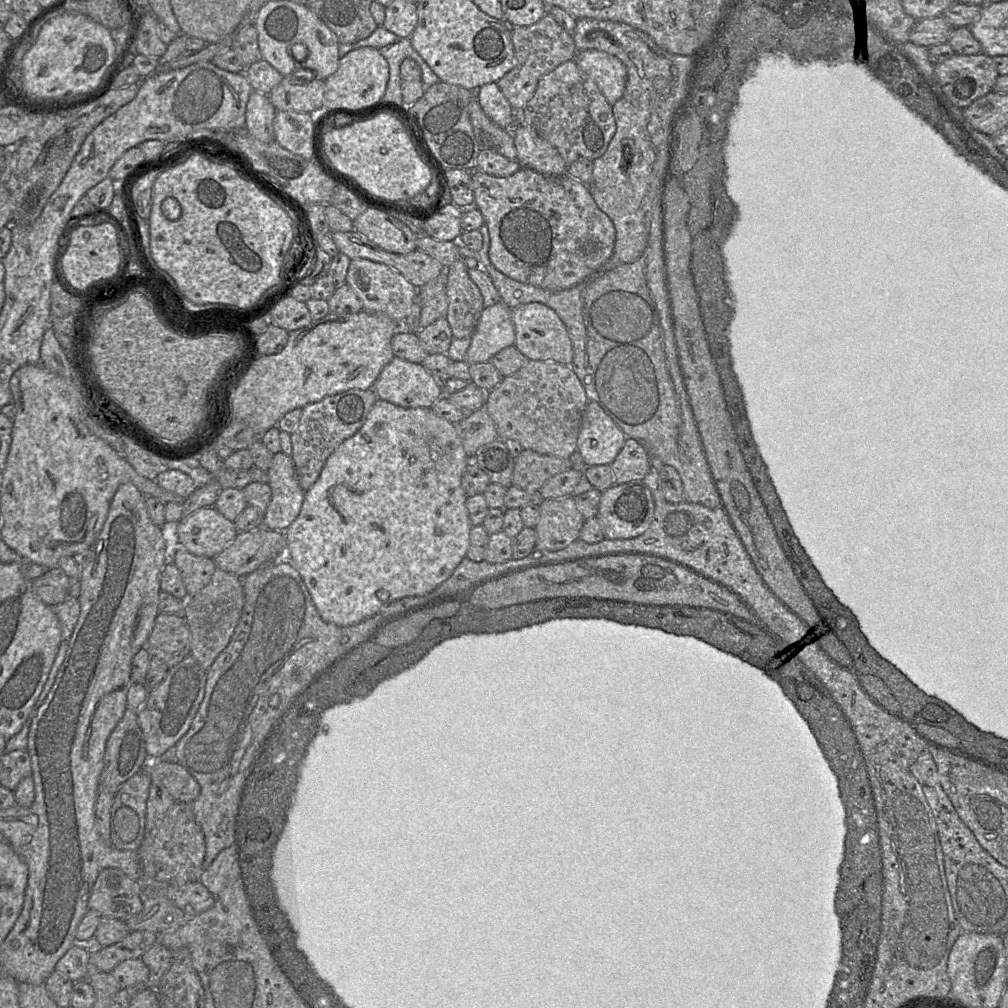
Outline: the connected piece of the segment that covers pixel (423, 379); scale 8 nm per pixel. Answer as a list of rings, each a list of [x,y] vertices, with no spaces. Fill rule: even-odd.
[[[394,356],[382,369],[373,391],[378,399],[403,408],[431,408],[443,393],[443,384],[419,363]]]

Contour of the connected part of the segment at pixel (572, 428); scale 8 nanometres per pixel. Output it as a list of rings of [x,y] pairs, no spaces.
[[[528,360],[518,371],[503,377],[501,382],[486,394],[485,409],[494,421],[500,439],[513,439],[524,449],[540,454],[570,458],[577,451],[582,417],[588,402],[585,389],[570,365]]]

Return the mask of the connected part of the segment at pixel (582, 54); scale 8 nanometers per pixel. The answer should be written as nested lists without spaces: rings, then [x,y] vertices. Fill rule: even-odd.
[[[588,49],[577,52],[573,60],[595,82],[610,105],[622,97],[627,73],[619,59],[603,51]]]

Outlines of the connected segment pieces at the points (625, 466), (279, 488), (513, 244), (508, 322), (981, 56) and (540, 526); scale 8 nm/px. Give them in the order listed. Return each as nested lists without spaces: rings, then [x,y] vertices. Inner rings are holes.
[[[627,438],[611,464],[614,484],[643,480],[650,471],[650,459],[645,448],[635,439]]]
[[[281,451],[273,455],[267,473],[271,499],[262,527],[285,531],[299,515],[305,491],[298,483],[291,457]]]
[[[521,167],[511,176],[494,177],[475,169],[471,171],[471,181],[474,203],[489,230],[489,259],[497,270],[509,278],[561,291],[585,281],[610,258],[615,243],[613,222],[598,208],[588,186],[568,173],[550,176]]]
[[[502,301],[483,309],[465,361],[471,364],[491,362],[501,350],[515,344],[512,309]]]
[[[985,53],[954,54],[936,64],[936,75],[949,100],[963,109],[994,90],[999,72]]]
[[[574,496],[543,499],[539,521],[534,527],[536,546],[550,551],[561,550],[579,538],[584,522]]]

